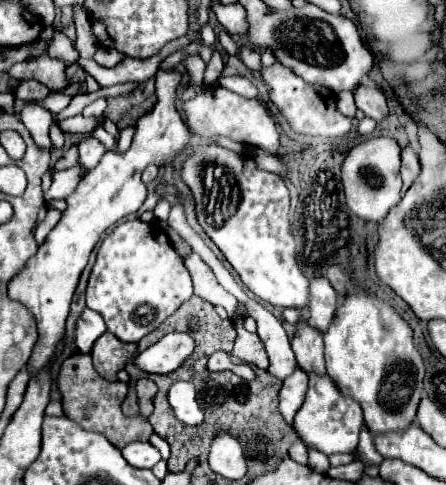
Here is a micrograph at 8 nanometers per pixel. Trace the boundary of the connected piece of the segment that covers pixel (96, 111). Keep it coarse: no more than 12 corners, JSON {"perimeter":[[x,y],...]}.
{"perimeter":[[95,100],[83,108],[83,116],[101,120],[107,100]]}

